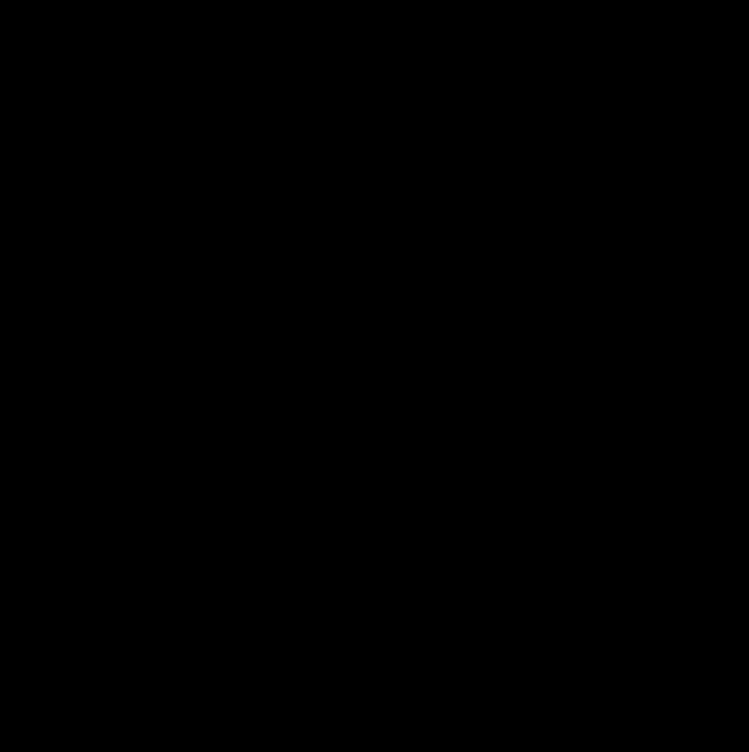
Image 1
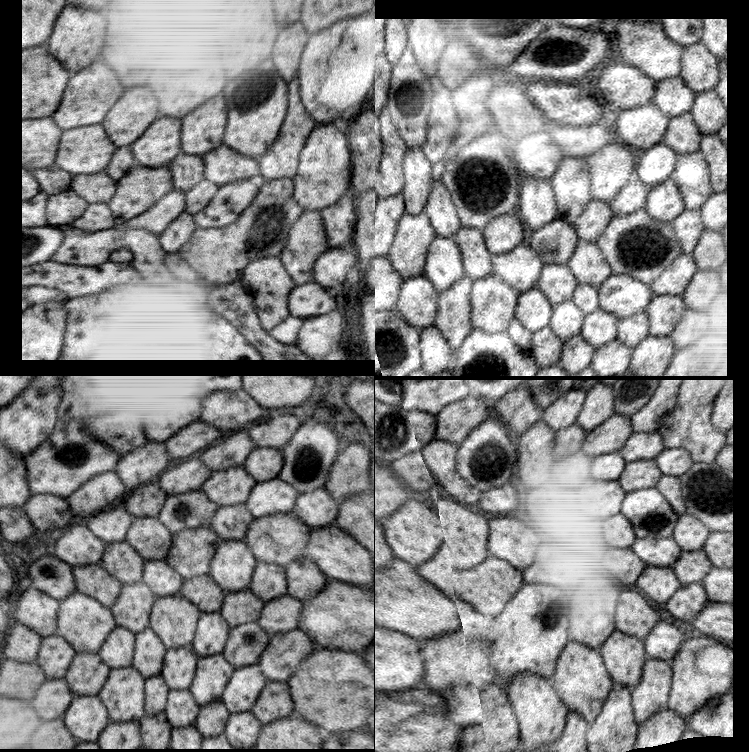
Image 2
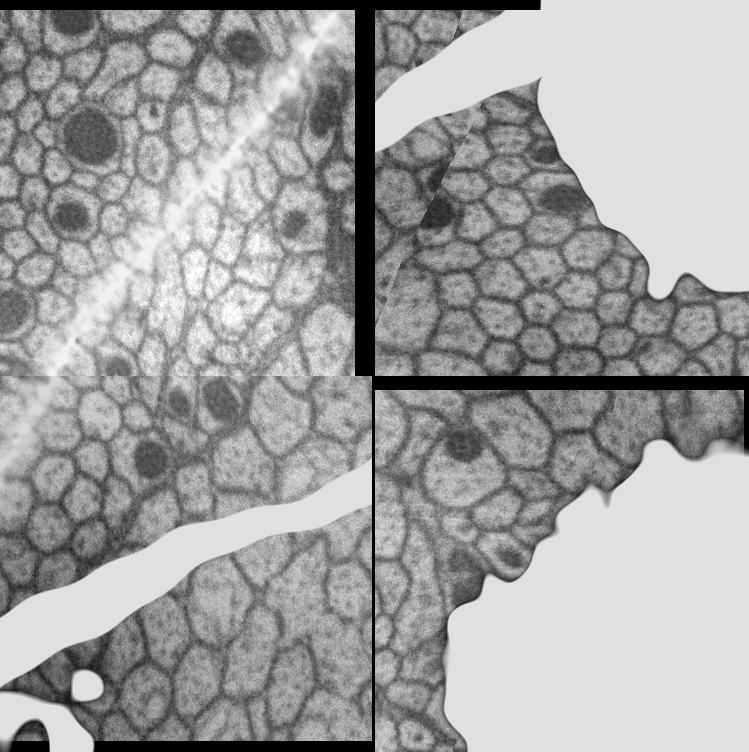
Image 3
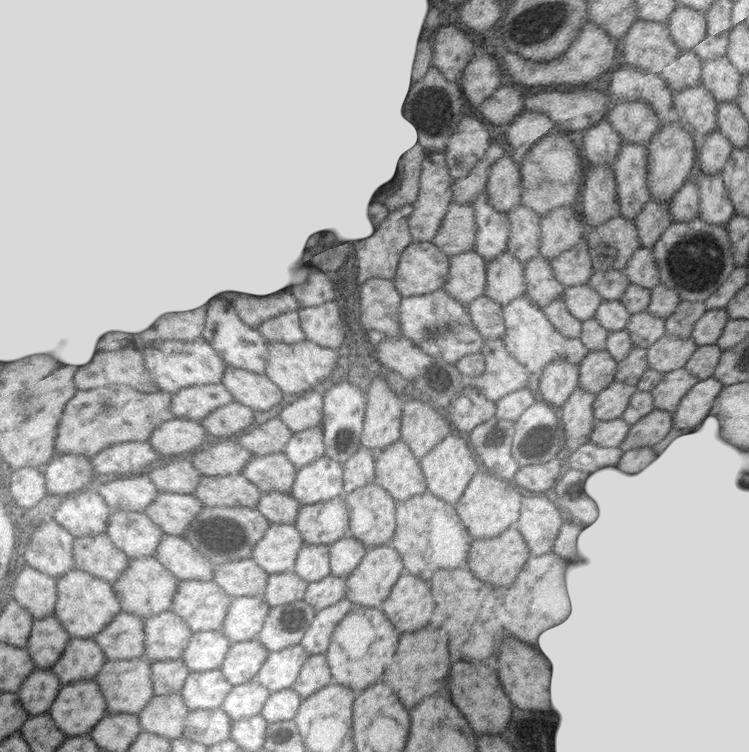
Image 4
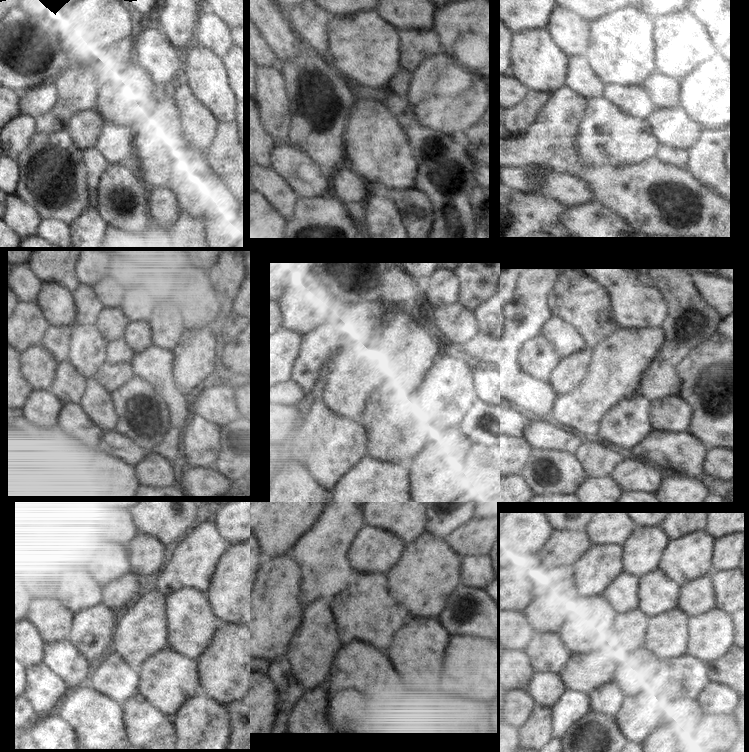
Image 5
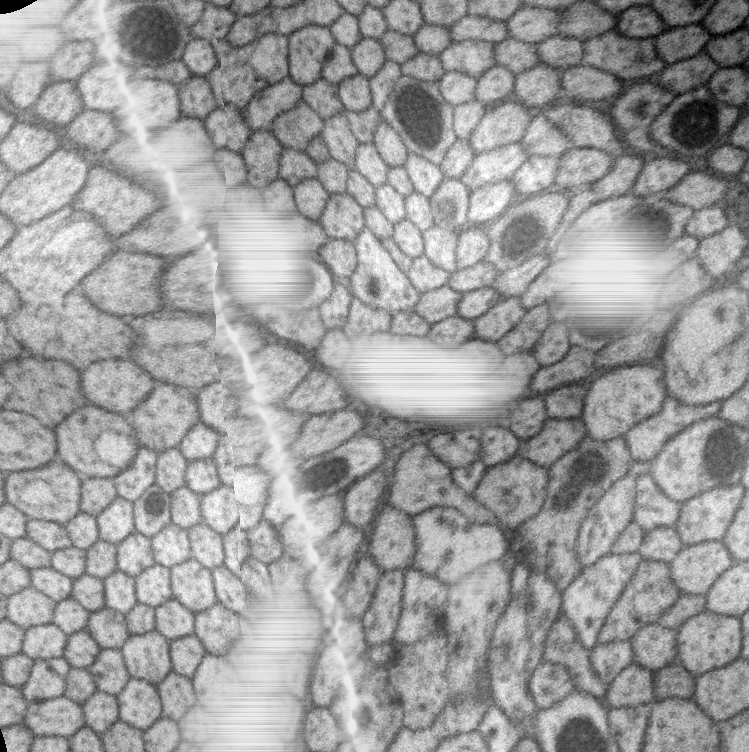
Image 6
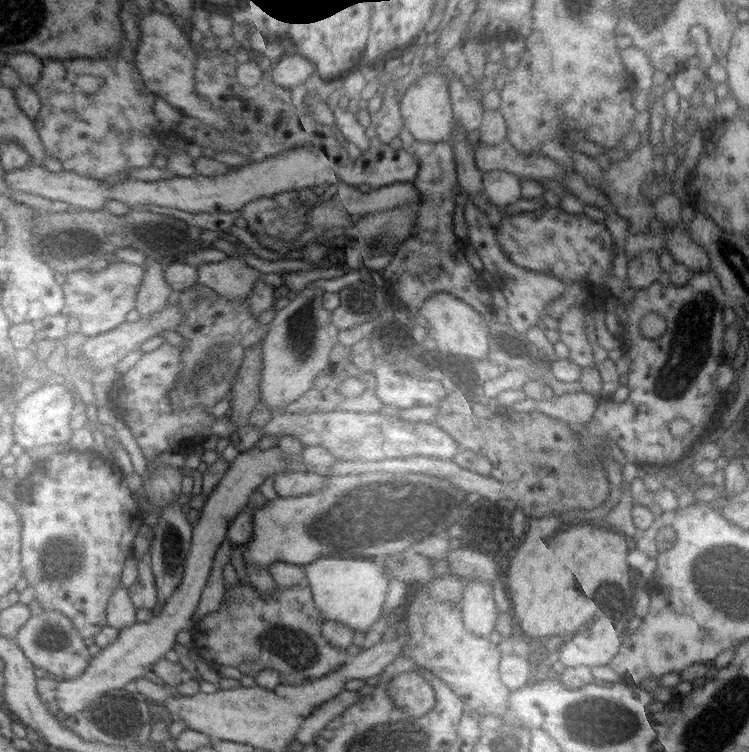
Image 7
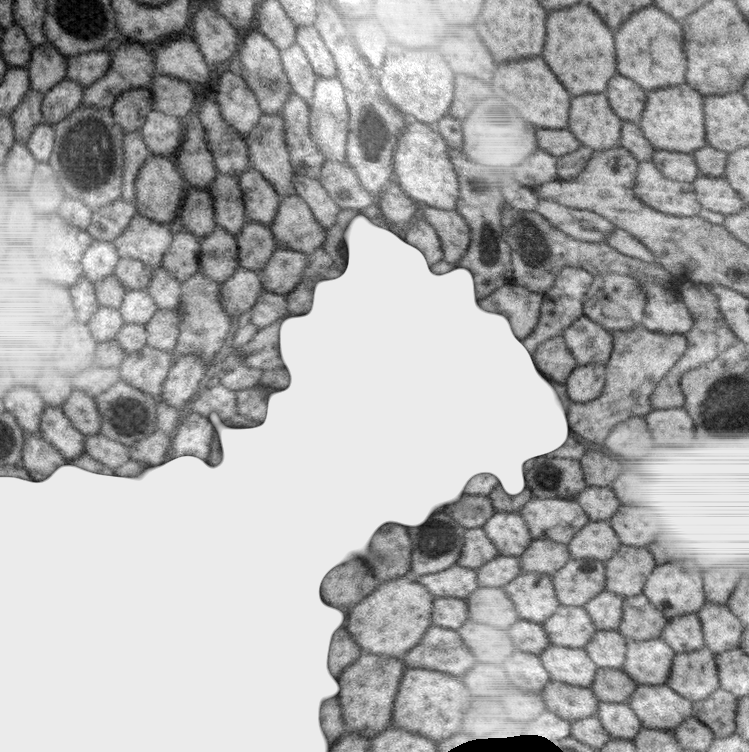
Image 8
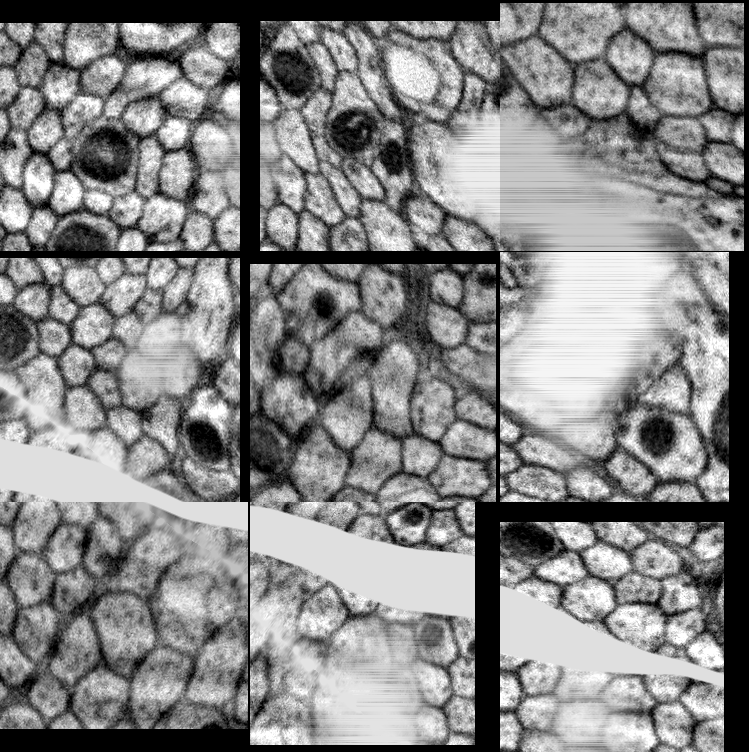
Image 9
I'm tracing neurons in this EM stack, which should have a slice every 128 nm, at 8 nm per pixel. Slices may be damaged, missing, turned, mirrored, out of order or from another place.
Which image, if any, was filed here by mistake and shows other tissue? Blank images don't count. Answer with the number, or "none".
7

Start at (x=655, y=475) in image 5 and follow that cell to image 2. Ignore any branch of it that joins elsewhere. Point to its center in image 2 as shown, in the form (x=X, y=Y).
(x=112, y=527)

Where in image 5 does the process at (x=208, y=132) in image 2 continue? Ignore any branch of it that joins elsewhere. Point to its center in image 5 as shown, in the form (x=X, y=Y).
(x=476, y=16)

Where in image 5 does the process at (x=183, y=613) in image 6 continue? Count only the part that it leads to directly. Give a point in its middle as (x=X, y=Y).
(x=620, y=593)

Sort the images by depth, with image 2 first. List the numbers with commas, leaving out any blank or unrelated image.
2, 6, 4, 9, 3, 8, 5

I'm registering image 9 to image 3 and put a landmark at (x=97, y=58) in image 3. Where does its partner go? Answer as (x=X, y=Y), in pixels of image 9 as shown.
(x=114, y=66)

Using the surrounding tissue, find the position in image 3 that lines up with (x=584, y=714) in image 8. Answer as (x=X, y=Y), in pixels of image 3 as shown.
(x=589, y=371)

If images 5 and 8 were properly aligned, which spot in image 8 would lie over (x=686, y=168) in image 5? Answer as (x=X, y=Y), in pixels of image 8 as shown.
(x=725, y=230)

